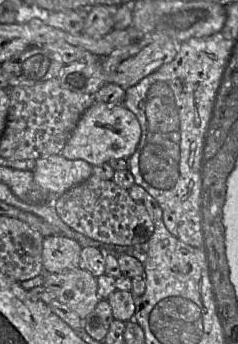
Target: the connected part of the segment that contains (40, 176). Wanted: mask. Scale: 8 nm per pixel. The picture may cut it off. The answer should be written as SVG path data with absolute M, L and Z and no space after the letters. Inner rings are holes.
M53 154L35 160L35 183L51 195L60 196L93 174L93 166L82 159L69 160Z

